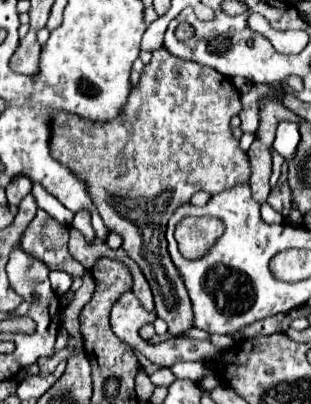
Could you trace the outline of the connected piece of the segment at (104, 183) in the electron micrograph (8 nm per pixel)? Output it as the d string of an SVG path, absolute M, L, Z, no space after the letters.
M157 49L153 51L151 63L143 67L139 83L131 87L121 117L105 123L93 123L81 119L79 115L57 111L51 119L49 149L53 159L69 167L79 179L85 179L89 185L89 197L93 197L93 205L105 225L123 237L123 249L129 251L129 257L147 277L155 299L155 313L169 325L169 335L173 337L183 337L185 331L193 327L193 311L183 279L167 253L167 221L173 211L181 203L187 203L197 191L217 195L237 183L249 183L249 157L239 147L239 139L235 139L231 131L231 117L241 111L239 107L239 93L231 85L229 77L195 61L183 61L167 49Z

